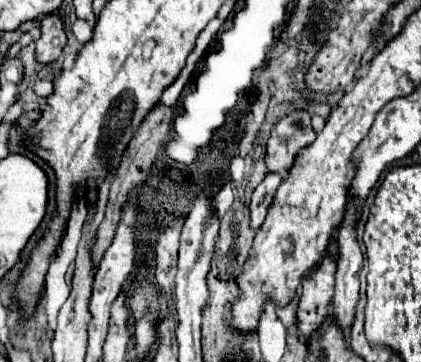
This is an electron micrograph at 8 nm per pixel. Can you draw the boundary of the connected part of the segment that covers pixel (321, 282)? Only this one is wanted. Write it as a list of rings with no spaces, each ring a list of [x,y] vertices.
[[[322,255],[316,269],[304,279],[300,291],[300,307],[298,307],[298,329],[308,339],[314,329],[322,325],[328,315],[328,303],[332,301],[336,275],[336,261],[328,261]]]

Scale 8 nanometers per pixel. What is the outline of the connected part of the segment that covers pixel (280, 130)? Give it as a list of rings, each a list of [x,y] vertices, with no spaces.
[[[294,111],[282,117],[266,143],[268,169],[286,173],[292,167],[298,151],[308,147],[314,141],[314,137],[316,133],[312,129],[308,111]]]

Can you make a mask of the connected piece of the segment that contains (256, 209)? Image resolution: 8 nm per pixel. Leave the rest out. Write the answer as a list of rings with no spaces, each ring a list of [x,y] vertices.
[[[268,173],[266,179],[254,189],[252,201],[250,201],[250,217],[252,217],[252,229],[260,227],[264,223],[264,217],[268,215],[268,207],[272,203],[272,197],[282,181],[280,173]]]

